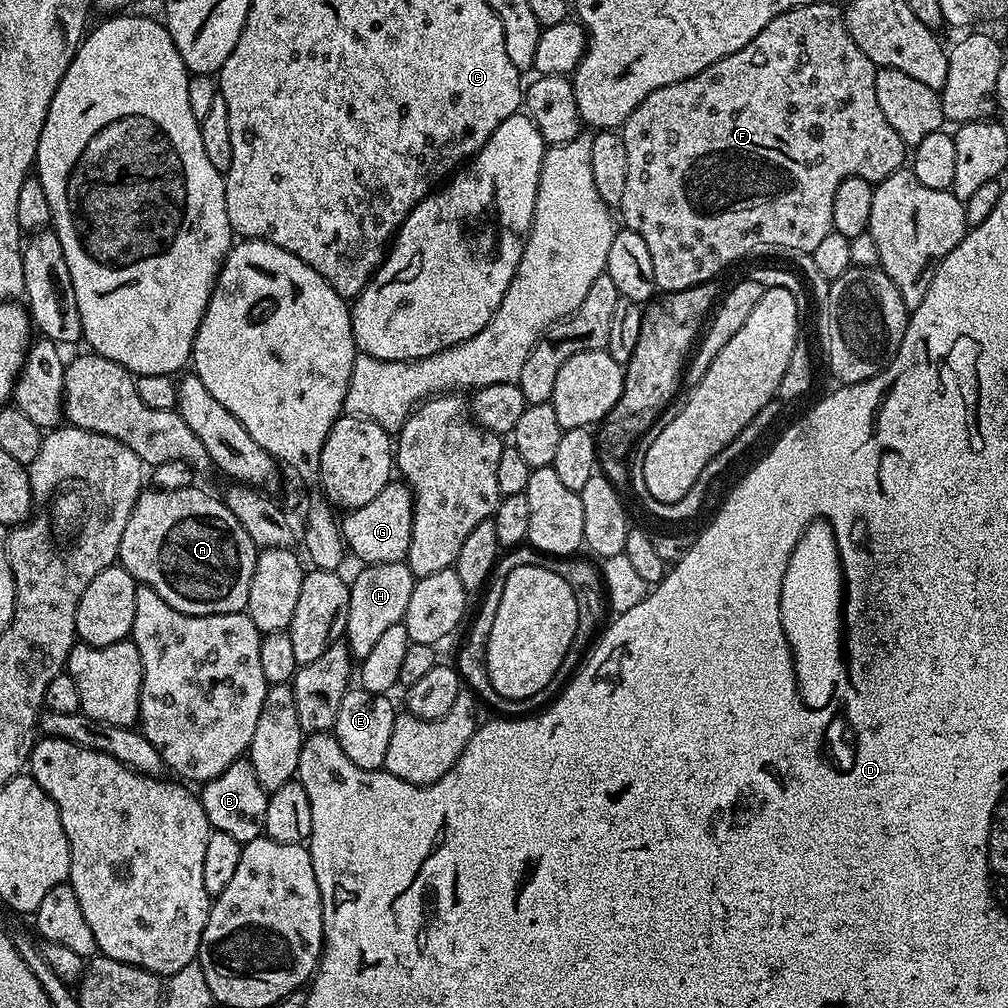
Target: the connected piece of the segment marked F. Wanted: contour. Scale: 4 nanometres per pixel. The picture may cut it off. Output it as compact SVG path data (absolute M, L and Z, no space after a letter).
M810 2L778 14L778 18L774 18L774 22L770 22L770 26L763 28L753 40L746 42L742 50L706 66L706 70L682 82L662 86L638 102L634 114L630 114L622 126L626 142L626 187L618 205L618 216L624 219L623 227L634 230L634 234L639 234L646 241L654 262L654 282L661 293L686 290L690 286L705 284L707 280L716 280L727 264L742 259L759 244L773 244L776 248L811 254L814 246L833 231L834 190L838 190L843 180L857 176L869 182L879 182L905 167L906 145L902 138L898 138L898 130L886 122L878 106L878 94L874 94L876 70L876 65L862 54L862 50L858 50L854 38L850 38L843 11L832 4Z

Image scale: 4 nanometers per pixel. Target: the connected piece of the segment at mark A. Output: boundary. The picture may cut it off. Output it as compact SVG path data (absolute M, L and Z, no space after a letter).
M199 486L178 490L153 487L140 493L126 522L126 530L122 530L118 564L136 579L137 585L154 590L154 594L160 595L162 602L170 602L174 610L191 616L209 616L247 609L257 551L242 522L230 514L219 495L211 496Z

